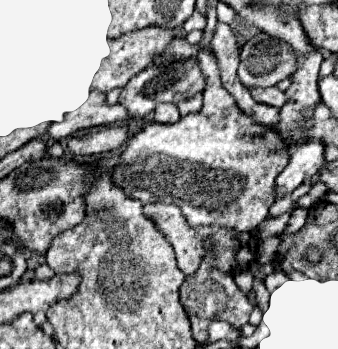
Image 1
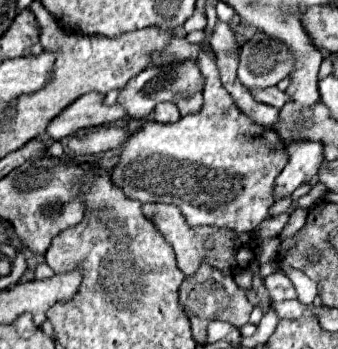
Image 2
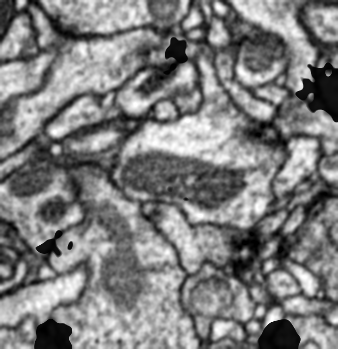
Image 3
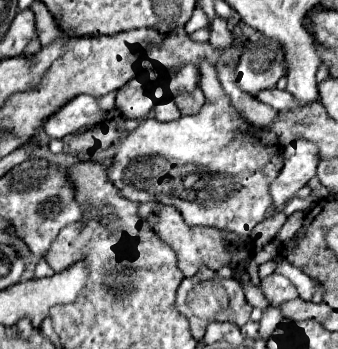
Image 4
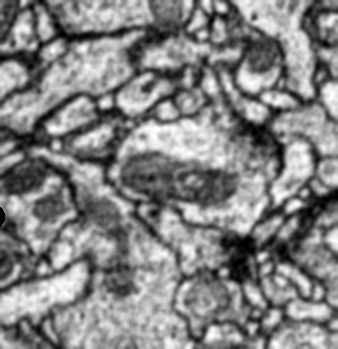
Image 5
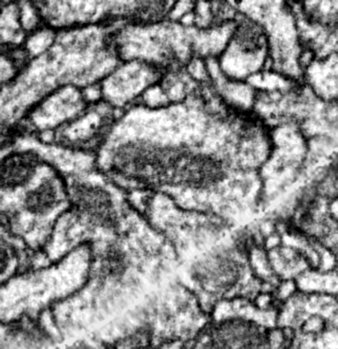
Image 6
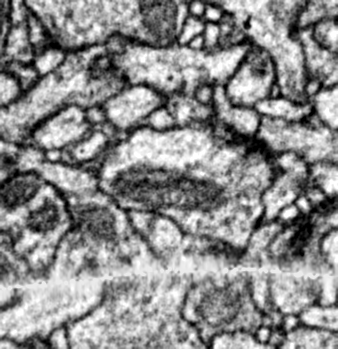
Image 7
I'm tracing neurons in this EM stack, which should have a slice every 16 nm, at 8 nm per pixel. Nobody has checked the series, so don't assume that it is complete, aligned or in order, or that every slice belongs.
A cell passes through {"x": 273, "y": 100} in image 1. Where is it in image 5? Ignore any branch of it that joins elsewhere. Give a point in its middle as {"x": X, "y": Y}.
{"x": 279, "y": 100}

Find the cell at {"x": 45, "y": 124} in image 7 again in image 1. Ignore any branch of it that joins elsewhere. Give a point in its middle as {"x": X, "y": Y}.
{"x": 91, "y": 110}

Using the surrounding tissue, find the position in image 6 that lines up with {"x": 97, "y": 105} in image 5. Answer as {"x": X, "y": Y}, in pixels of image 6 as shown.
{"x": 85, "y": 95}

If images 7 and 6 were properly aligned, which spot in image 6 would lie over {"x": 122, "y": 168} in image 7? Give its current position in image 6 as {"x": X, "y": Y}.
{"x": 117, "y": 146}

